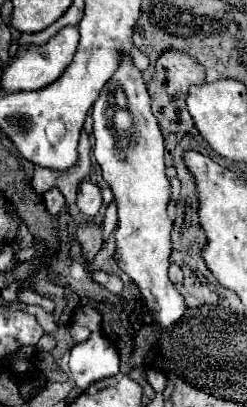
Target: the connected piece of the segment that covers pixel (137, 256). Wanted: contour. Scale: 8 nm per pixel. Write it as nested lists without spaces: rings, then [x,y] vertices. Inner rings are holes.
[[[122,53],[120,65],[110,81],[100,91],[94,109],[94,157],[102,169],[104,181],[110,185],[118,205],[118,229],[116,229],[116,261],[118,267],[138,285],[144,295],[152,321],[164,329],[178,323],[184,315],[186,305],[182,295],[174,289],[168,279],[168,255],[170,255],[170,233],[172,219],[168,215],[170,181],[164,173],[164,137],[158,121],[150,109],[150,95],[142,79],[140,69],[134,67],[132,59]],[[124,93],[126,109],[134,117],[134,131],[130,141],[122,145],[116,139],[116,131],[108,119],[108,109],[116,105],[116,95]]]

